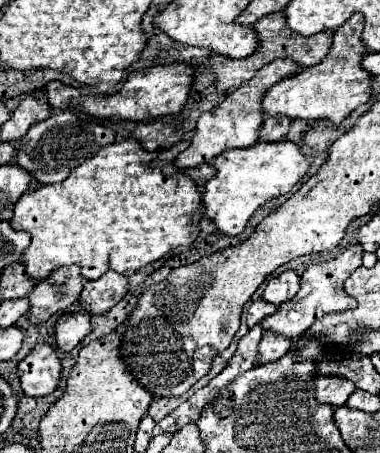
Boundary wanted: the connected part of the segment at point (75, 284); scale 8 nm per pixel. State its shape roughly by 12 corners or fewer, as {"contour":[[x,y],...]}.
{"contour":[[57,267],[29,293],[29,323],[73,305],[85,281]]}

